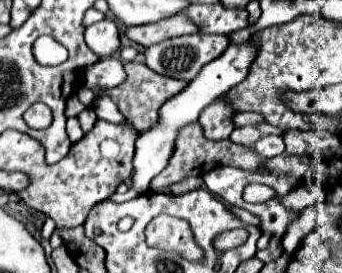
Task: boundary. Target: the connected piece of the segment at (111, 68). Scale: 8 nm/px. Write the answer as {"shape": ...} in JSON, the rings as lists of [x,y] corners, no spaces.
{"shape":[[[115,56],[101,58],[83,70],[83,86],[89,90],[95,90],[97,86],[99,88],[113,88],[113,86],[119,86],[123,80],[125,80],[123,62]]]}

